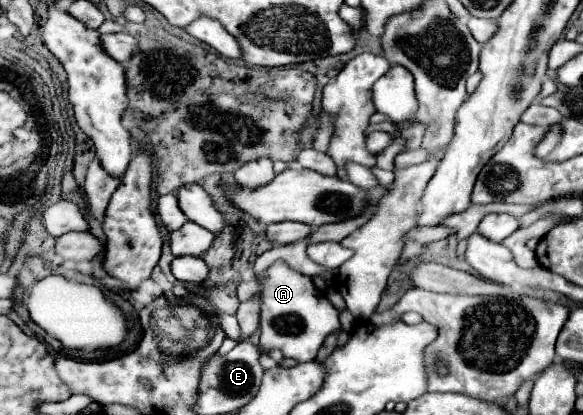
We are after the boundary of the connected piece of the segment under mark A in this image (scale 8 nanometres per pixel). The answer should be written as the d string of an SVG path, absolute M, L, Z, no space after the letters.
M282 261L274 263L262 281L256 281L252 277L244 283L239 283L236 293L240 302L249 300L254 293L262 295L262 311L260 311L262 353L276 347L284 353L284 357L292 357L298 363L314 361L324 339L332 331L340 329L338 309L326 299L322 291L314 287L310 277L292 271Z

